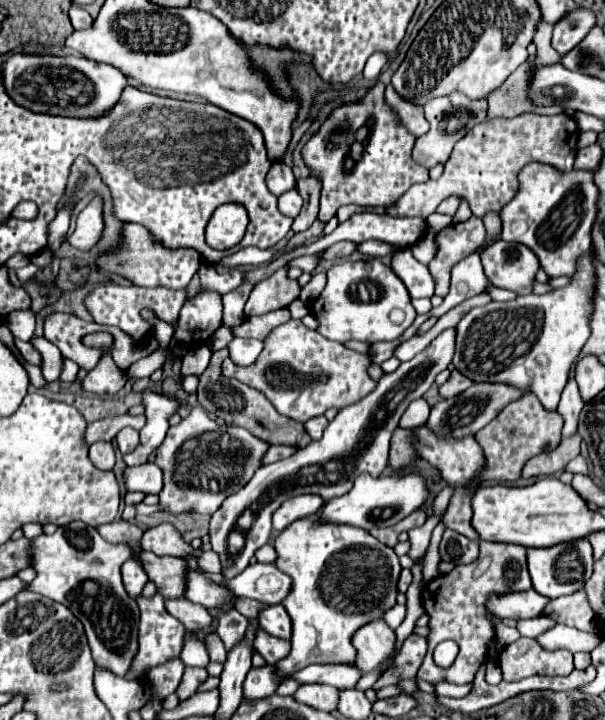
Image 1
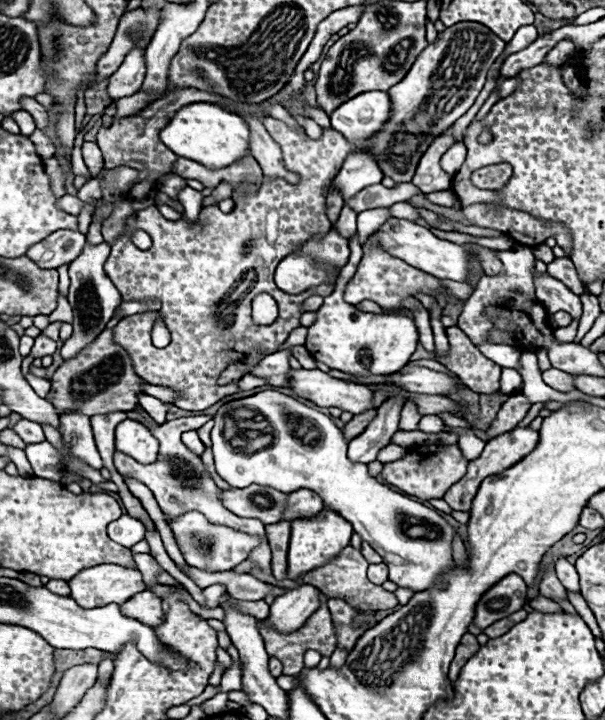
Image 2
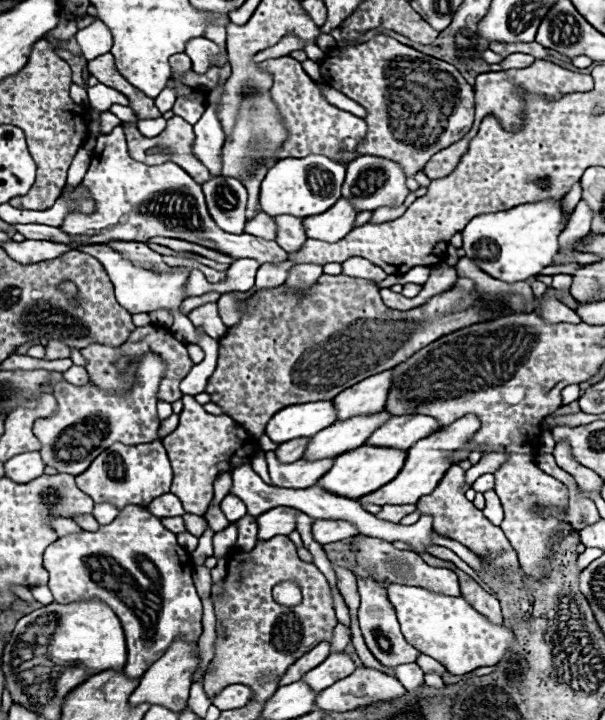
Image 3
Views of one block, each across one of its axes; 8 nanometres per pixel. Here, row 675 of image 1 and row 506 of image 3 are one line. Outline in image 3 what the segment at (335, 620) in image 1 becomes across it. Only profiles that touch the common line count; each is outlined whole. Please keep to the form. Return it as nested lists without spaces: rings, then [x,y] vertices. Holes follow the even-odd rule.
[[[278,506],[258,516],[258,540],[268,540],[276,534],[288,536],[296,528],[296,508]]]

